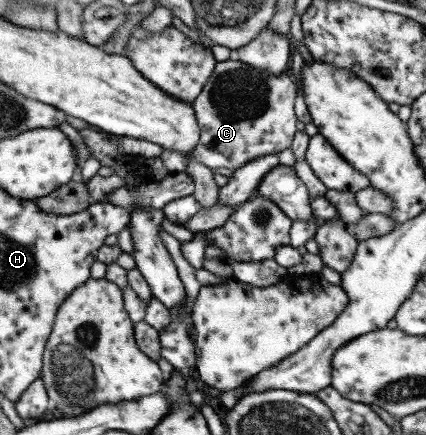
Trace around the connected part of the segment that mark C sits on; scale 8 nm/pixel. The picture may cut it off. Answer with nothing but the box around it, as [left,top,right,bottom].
[192,59,299,170]

